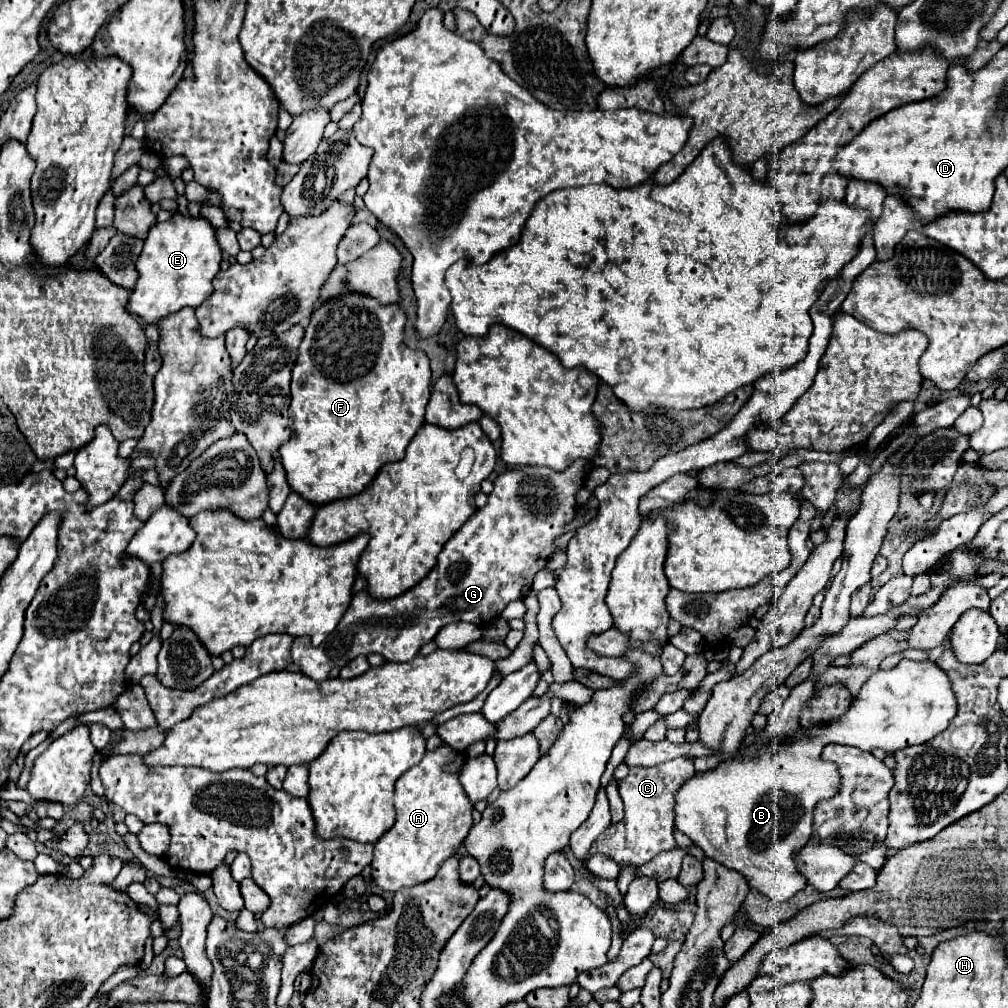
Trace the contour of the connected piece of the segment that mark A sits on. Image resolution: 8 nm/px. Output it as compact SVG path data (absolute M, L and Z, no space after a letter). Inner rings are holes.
M440 744L436 750L428 750L418 766L412 766L396 780L396 822L394 826L380 836L374 846L374 860L372 860L372 876L376 884L386 892L396 892L400 888L412 888L436 876L438 866L464 842L472 828L472 804L470 798L464 794L460 786L460 772L448 772L446 768L460 758L458 750Z

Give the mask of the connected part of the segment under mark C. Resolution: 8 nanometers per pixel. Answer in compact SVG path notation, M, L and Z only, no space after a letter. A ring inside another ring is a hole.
M676 758L654 768L630 768L630 774L620 780L620 796L624 800L624 820L618 824L610 824L604 834L600 834L590 848L592 852L602 852L614 858L620 866L634 864L642 866L652 860L662 850L676 848L676 840L672 836L674 828L674 806L676 806L676 790L694 774L694 764L686 758Z

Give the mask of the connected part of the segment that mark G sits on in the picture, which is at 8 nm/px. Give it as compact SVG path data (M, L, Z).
M576 460L570 468L564 472L554 472L550 468L542 466L526 466L526 468L514 468L504 474L500 474L494 480L494 490L488 494L488 502L484 508L478 508L464 526L444 544L442 552L438 554L436 566L428 572L426 578L420 580L420 584L412 586L404 594L390 598L390 600L378 600L368 590L360 590L352 598L352 606L336 626L336 630L320 644L312 646L310 638L296 638L292 644L292 660L302 668L302 672L316 682L322 682L328 678L330 670L334 666L346 666L356 656L368 656L372 652L382 654L390 662L410 662L418 650L428 644L442 626L450 622L472 622L476 626L486 626L494 618L500 616L500 612L506 608L508 602L524 598L532 590L532 578L538 570L546 566L546 560L558 552L554 546L554 540L564 534L564 526L574 518L576 514L576 500L574 494L578 488L584 486L584 478L590 472L592 464L584 460Z

